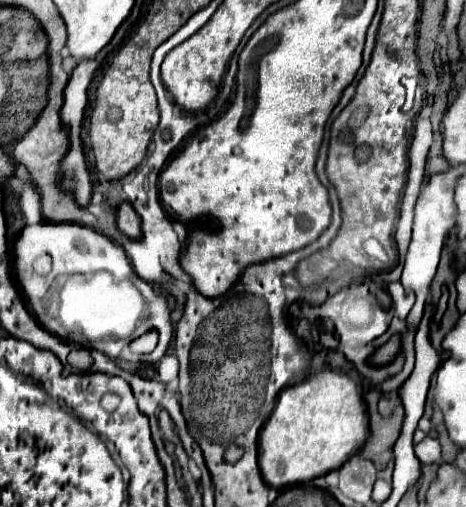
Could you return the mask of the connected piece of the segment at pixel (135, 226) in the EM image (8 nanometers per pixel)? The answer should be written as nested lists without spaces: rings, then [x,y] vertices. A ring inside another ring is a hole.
[[[123,201],[117,211],[117,227],[121,233],[125,233],[129,239],[141,237],[141,219],[131,203]]]

